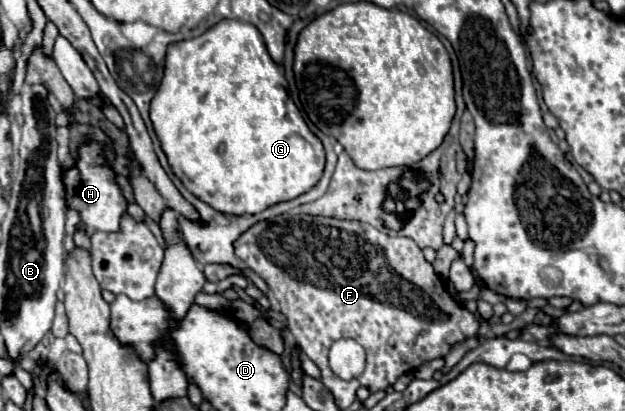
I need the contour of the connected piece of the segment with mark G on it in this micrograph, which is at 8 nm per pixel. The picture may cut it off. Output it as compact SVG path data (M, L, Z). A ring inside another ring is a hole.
M220 20L216 26L212 26L212 30L204 32L198 38L190 38L190 40L182 40L176 42L172 46L168 46L166 52L166 66L164 66L164 78L160 84L160 90L156 92L156 98L152 100L152 110L150 110L150 118L156 130L156 136L162 144L164 154L168 156L168 162L174 170L174 174L184 182L184 186L202 202L208 202L214 210L220 210L222 214L234 214L234 216L242 216L242 214L258 214L262 210L266 210L268 206L292 200L304 192L308 192L318 180L320 174L324 170L324 146L318 140L318 136L306 126L300 110L296 108L296 104L292 100L288 100L288 92L286 89L288 83L284 78L284 70L280 64L276 64L268 50L266 44L258 32L256 26L248 24L248 22L240 22L240 20ZM224 144L226 150L224 154L218 154L218 146Z

